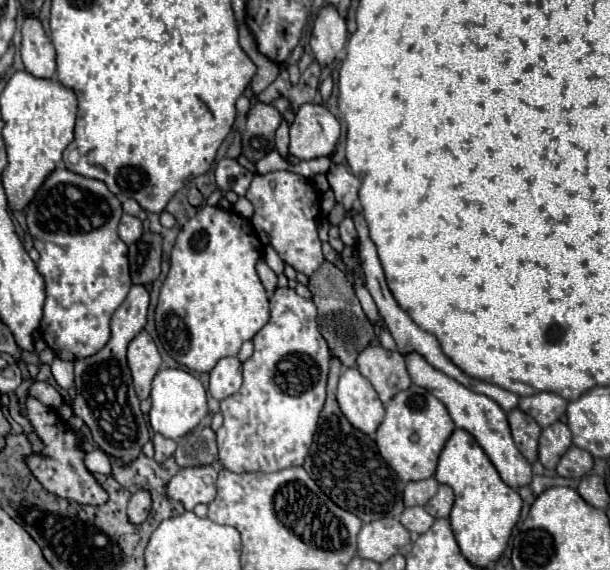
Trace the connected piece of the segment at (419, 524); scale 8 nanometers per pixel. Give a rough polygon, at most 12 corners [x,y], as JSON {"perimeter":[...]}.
{"perimeter":[[424,506],[406,508],[400,522],[412,534],[424,534],[434,518]]}

